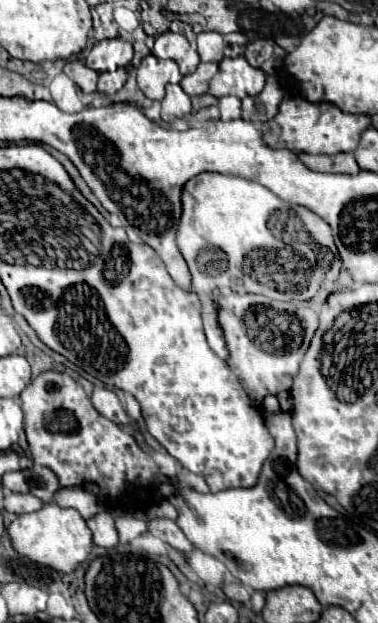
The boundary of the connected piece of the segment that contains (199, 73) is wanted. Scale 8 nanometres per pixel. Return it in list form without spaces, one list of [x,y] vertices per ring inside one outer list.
[[[200,63],[198,69],[186,77],[182,77],[180,87],[192,97],[192,95],[204,95],[208,93],[210,79],[218,73],[218,63]]]

